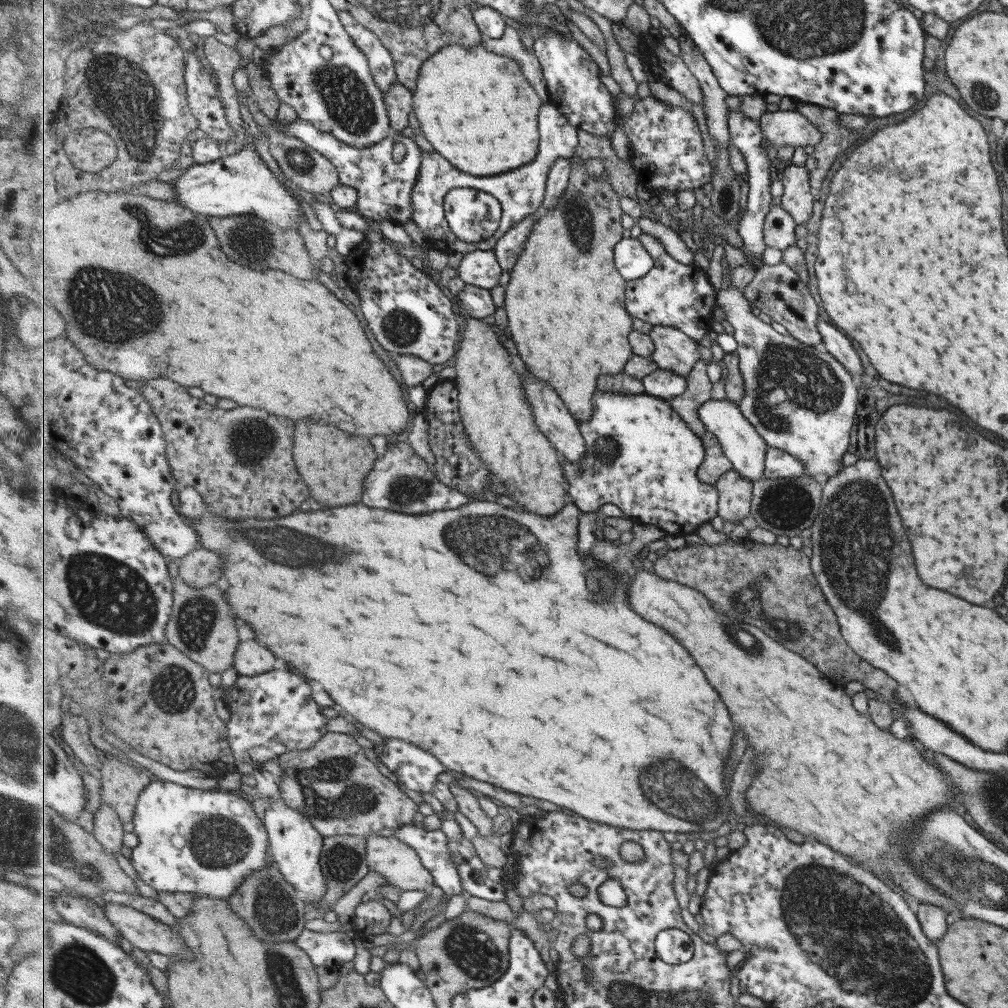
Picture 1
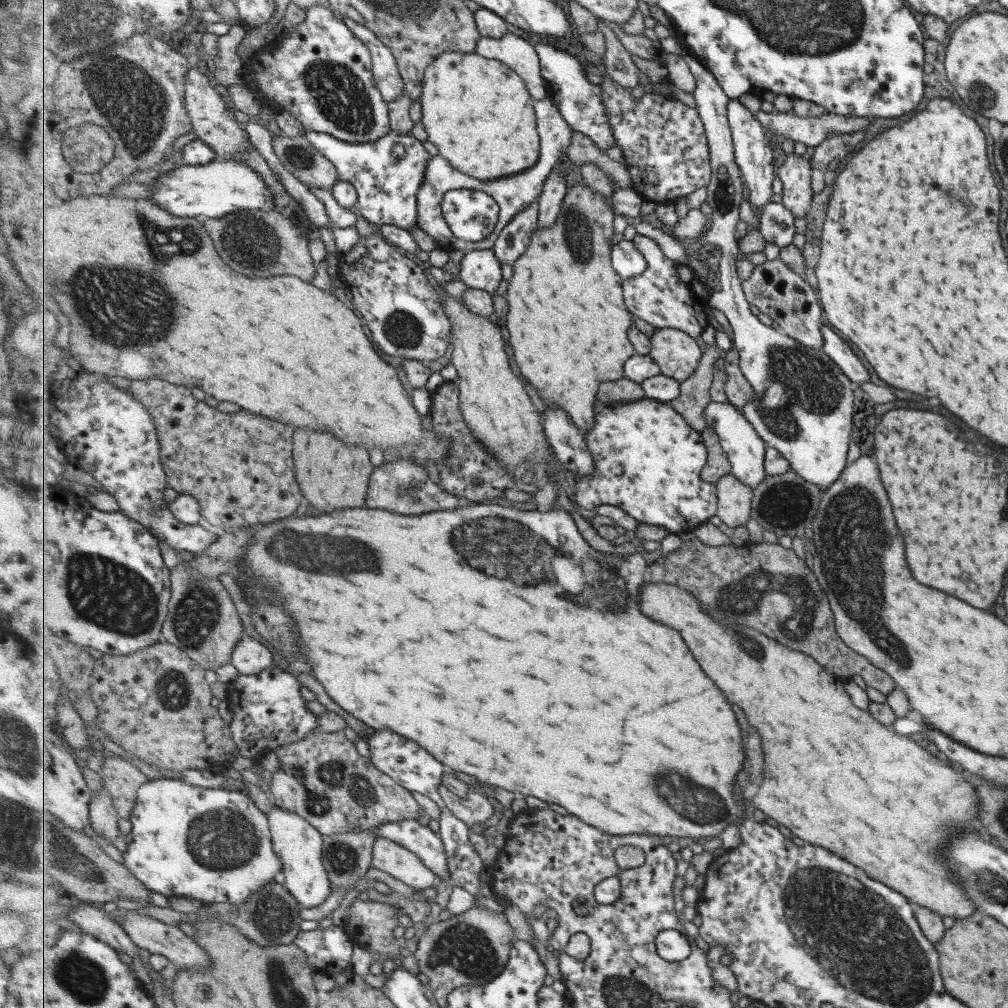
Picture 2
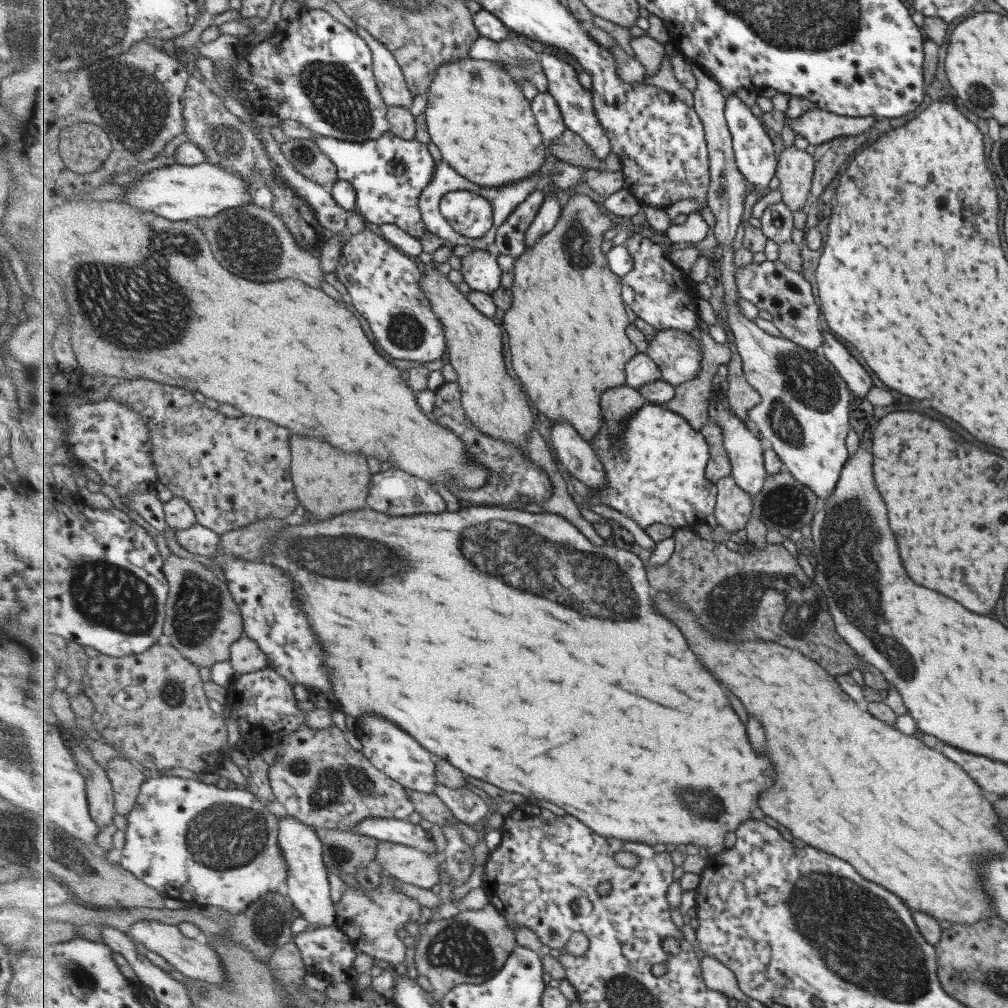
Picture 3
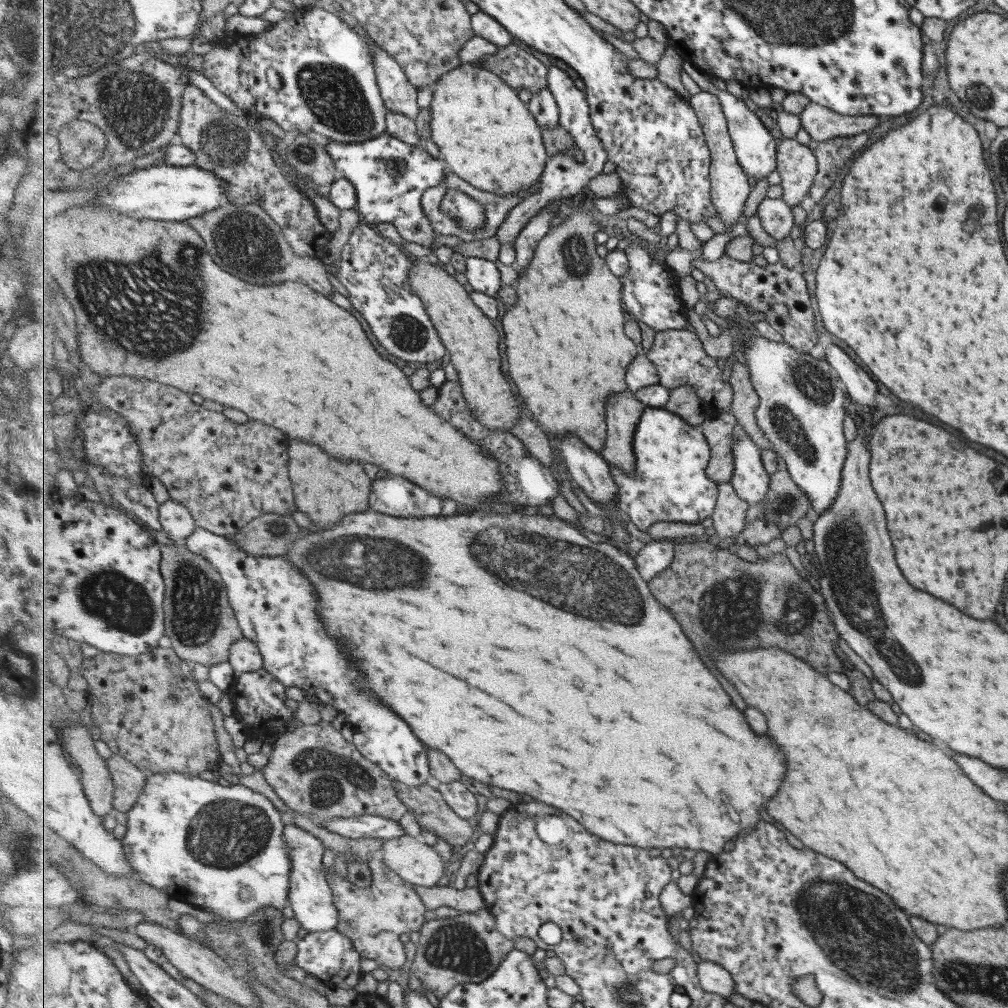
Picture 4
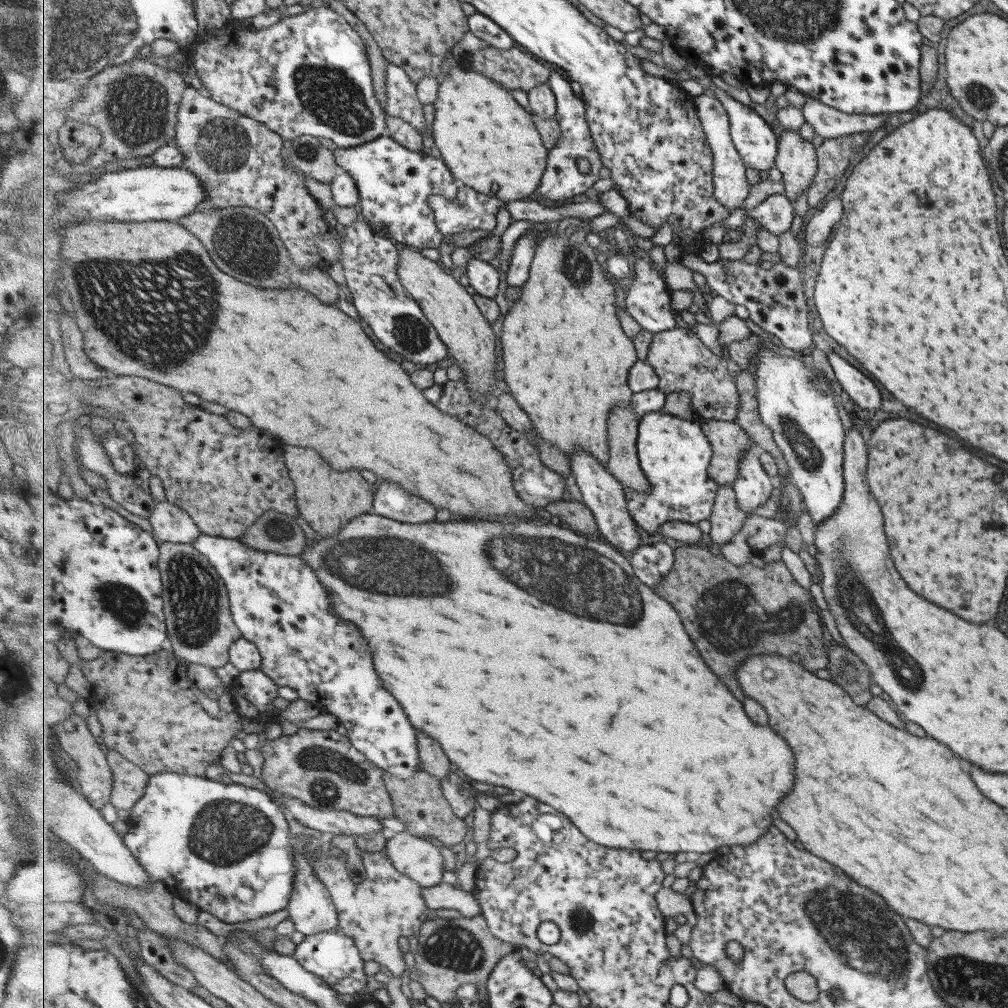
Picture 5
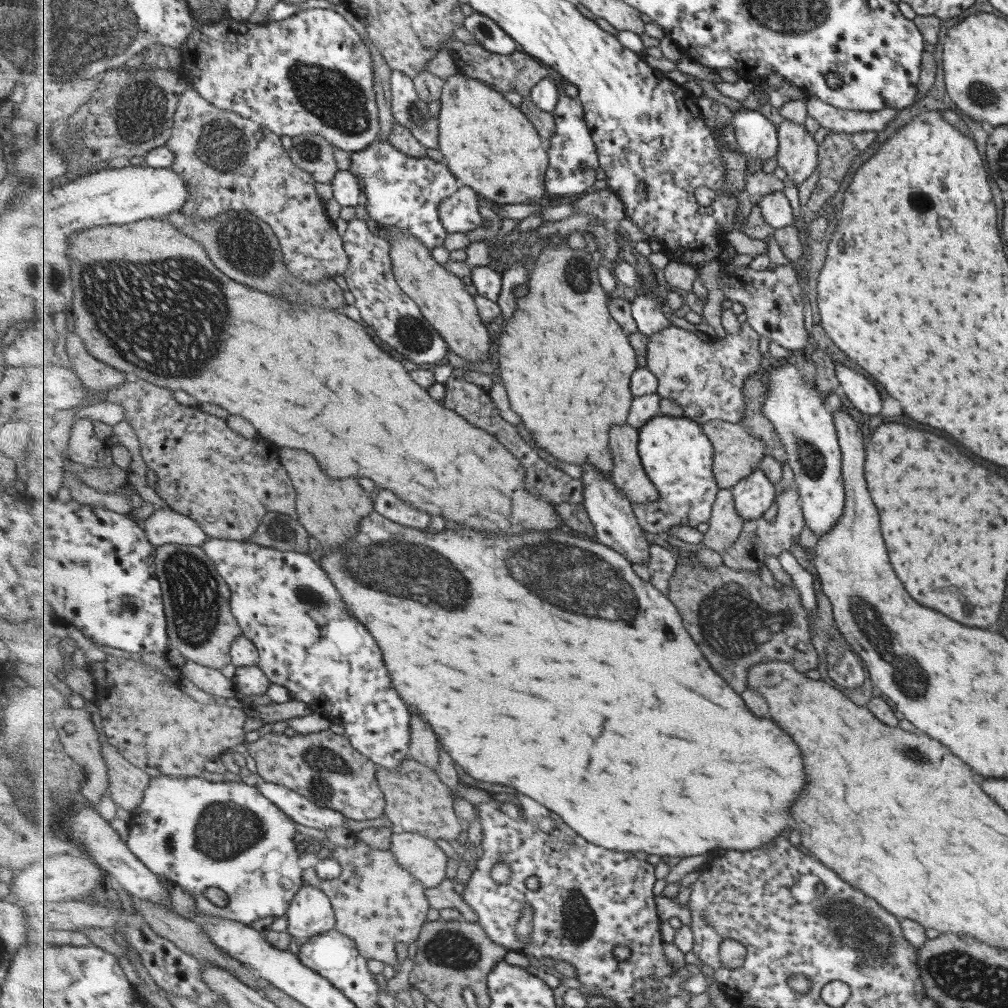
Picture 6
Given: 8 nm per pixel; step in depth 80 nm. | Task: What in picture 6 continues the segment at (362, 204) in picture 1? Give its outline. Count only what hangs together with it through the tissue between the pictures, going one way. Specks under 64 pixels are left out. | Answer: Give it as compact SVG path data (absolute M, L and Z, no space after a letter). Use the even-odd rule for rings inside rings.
M377 140L367 149L352 153L350 160L352 163L349 170L353 170L362 181L366 212L379 227L395 226L397 229L408 231L408 234L419 238L431 250L444 247L449 232L441 222L439 205L446 198L453 196L461 187L461 182L445 163L435 162L427 155L424 157L409 156L401 152L390 140Z

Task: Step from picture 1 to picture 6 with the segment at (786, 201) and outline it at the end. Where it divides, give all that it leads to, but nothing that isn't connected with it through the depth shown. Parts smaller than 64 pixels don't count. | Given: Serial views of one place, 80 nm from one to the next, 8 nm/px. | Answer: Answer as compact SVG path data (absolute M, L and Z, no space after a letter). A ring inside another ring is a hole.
M783 120L780 131L778 166L785 169L796 187L813 174L818 164L818 148L811 136L807 136L803 124Z

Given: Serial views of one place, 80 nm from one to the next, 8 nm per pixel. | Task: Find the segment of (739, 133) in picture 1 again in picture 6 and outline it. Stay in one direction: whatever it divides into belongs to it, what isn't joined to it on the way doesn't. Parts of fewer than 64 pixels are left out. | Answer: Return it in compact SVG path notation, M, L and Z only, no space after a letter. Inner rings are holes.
M740 109L732 124L739 148L748 158L764 161L778 156L780 131L761 112Z

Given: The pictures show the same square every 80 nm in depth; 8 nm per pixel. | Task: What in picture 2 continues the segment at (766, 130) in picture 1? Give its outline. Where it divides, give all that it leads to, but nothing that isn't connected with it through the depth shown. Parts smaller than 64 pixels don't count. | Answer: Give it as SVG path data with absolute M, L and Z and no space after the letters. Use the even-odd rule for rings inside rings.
M762 112L756 116L757 119L761 121L764 127L768 127L771 132L771 135L780 136L783 138L790 138L795 142L801 142L805 146L819 146L831 132L834 133L851 133L859 132L859 130L865 130L865 126L869 124L867 117L850 117L850 116L841 116L838 114L826 113L825 115L815 117L815 116L797 116L795 113L786 112Z

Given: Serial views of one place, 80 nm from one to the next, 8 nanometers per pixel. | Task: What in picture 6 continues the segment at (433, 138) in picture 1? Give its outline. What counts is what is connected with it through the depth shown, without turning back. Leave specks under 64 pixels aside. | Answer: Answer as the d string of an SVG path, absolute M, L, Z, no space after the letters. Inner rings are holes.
M460 71L445 81L440 100L441 112L436 118L440 130L439 150L450 171L463 182L462 186L470 186L482 197L499 205L537 205L545 202L548 197L545 172L550 163L548 143L519 107L513 106L501 91L489 83Z

